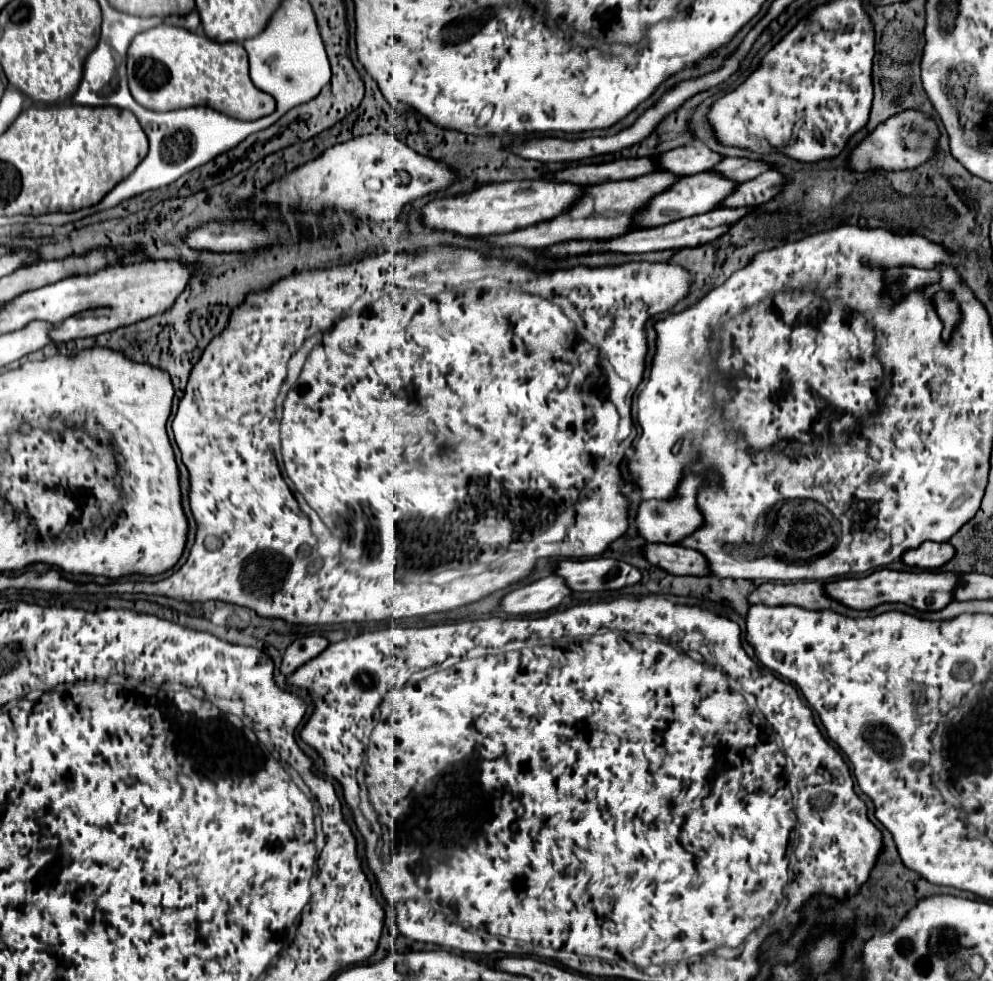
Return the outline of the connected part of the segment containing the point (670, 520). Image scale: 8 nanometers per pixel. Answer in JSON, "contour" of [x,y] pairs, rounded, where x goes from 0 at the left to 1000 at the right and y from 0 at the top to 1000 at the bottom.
{"contour":[[[690,478],[690,484],[682,496],[682,503],[678,509],[670,509],[670,511],[648,511],[641,523],[641,537],[646,541],[646,545],[654,551],[654,554],[672,554],[672,556],[682,556],[686,554],[690,547],[694,547],[696,543],[700,543],[706,535],[708,535],[708,523],[702,517],[702,503],[704,498],[710,494],[710,486],[706,484],[698,484],[694,478]]]}

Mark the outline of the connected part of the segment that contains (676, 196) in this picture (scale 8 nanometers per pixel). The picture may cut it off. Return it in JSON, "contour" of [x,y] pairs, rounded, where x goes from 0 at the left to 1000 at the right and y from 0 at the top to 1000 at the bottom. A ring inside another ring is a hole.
{"contour":[[[710,174],[710,176],[702,176],[702,178],[692,178],[686,185],[682,185],[682,189],[678,189],[678,193],[674,193],[674,197],[666,197],[666,201],[660,201],[658,209],[654,209],[654,213],[650,213],[650,221],[646,221],[646,231],[658,231],[658,229],[664,231],[664,229],[672,229],[676,225],[684,225],[684,223],[690,223],[690,221],[698,221],[698,219],[718,215],[742,191],[744,191],[742,185],[732,182],[730,178],[726,178],[722,174]]]}

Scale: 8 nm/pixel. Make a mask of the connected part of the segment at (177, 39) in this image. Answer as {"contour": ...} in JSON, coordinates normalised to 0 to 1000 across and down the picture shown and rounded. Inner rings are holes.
{"contour":[[[160,25],[138,36],[128,52],[128,76],[134,101],[152,113],[206,107],[243,123],[277,113],[277,101],[255,87],[243,44],[217,44],[182,28]]]}

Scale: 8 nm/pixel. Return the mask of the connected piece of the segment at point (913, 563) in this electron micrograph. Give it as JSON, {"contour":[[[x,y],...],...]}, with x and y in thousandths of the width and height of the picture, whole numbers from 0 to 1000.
{"contour":[[[932,551],[923,560],[915,560],[907,572],[915,578],[925,578],[925,580],[946,580],[960,568],[960,558],[956,554],[940,554]]]}

